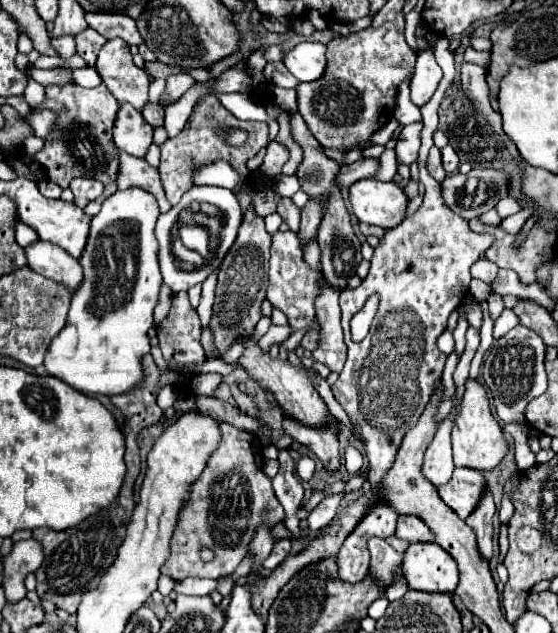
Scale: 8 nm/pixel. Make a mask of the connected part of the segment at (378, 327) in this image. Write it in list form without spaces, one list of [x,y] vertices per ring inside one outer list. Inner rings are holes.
[[[439,37],[435,41],[435,57],[443,69],[443,79],[431,101],[421,107],[423,145],[419,153],[419,175],[421,183],[425,185],[425,201],[415,215],[407,217],[399,227],[387,231],[379,239],[379,245],[371,257],[367,279],[355,289],[343,289],[339,297],[343,311],[341,325],[347,343],[347,363],[335,385],[331,385],[331,391],[351,417],[357,433],[363,437],[363,447],[369,457],[369,481],[373,487],[383,479],[383,473],[391,469],[401,439],[411,427],[417,425],[441,381],[447,355],[437,349],[437,337],[445,331],[451,311],[463,303],[469,291],[471,265],[495,241],[495,237],[489,233],[471,231],[467,221],[445,205],[441,197],[441,185],[427,173],[427,169],[423,169],[423,161],[433,147],[431,137],[437,129],[439,103],[455,77],[455,63],[447,37]],[[375,293],[379,295],[377,315],[367,337],[355,343],[351,339],[349,321]]]

